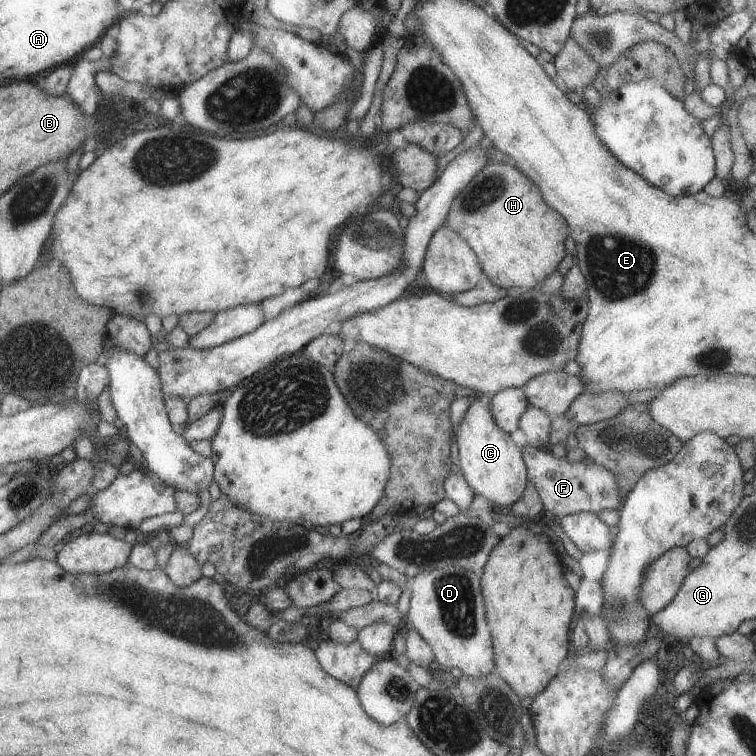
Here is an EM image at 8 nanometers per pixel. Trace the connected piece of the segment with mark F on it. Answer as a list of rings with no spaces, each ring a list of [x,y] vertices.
[[[525,444],[520,452],[528,482],[535,488],[542,510],[555,515],[556,519],[581,512],[595,515],[605,510],[619,512],[624,494],[618,490],[614,475],[609,469],[588,459],[571,462],[565,457],[555,458],[549,450],[537,449],[529,444]]]

